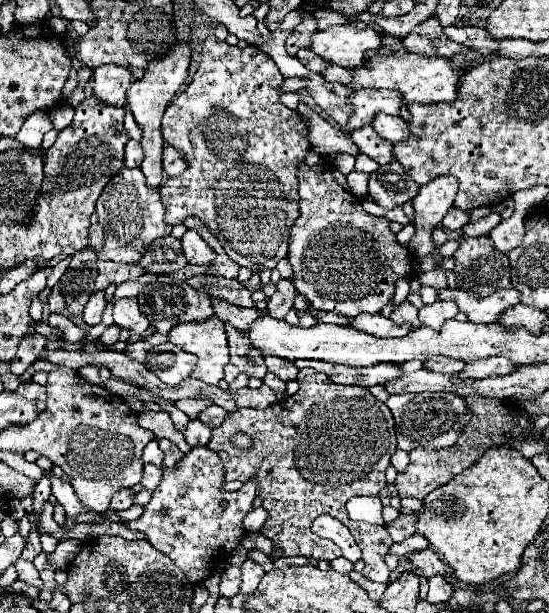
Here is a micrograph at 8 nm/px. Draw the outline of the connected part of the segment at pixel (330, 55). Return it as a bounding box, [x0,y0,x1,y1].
[310,25,382,67]

